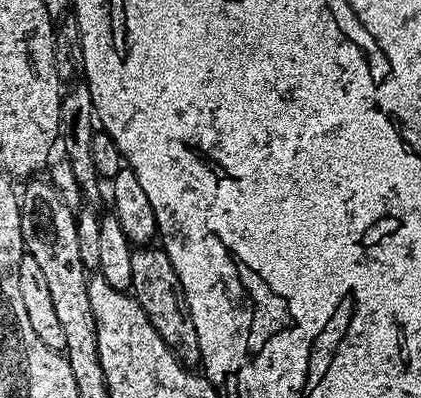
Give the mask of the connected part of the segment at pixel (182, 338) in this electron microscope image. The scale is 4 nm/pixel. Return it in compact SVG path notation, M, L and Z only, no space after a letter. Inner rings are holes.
M154 244L139 245L132 250L131 256L132 296L140 308L144 308L144 316L148 316L152 328L160 332L160 340L168 344L168 348L182 361L183 366L197 367L202 361L200 336L196 336L196 324L192 324L192 312L186 303L180 276L176 276L176 268L172 268L172 260L168 260L165 250Z

